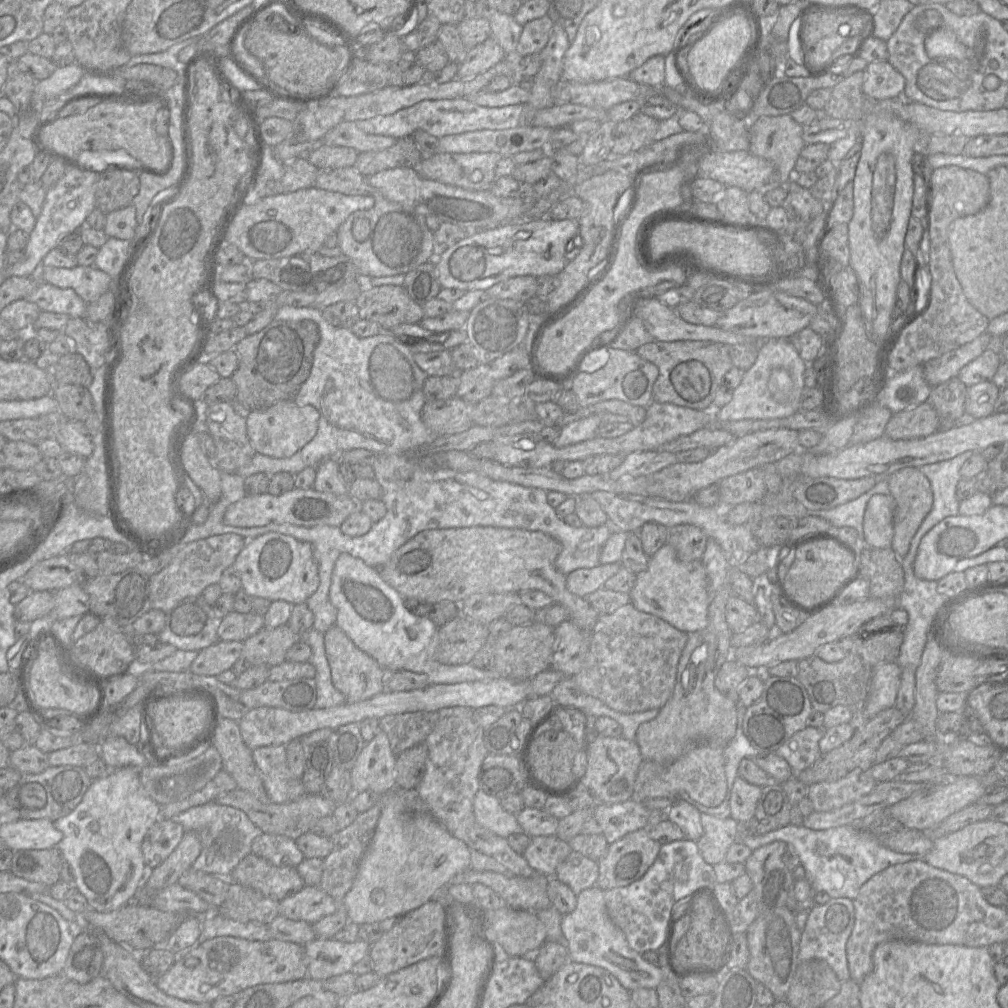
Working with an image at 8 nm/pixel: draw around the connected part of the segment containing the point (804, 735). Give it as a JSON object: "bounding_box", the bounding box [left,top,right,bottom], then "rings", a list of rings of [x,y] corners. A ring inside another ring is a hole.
{"bounding_box":[776,726,823,774],"rings":[[[807,726],[796,732],[776,753],[789,763],[795,774],[800,773],[814,764],[822,755],[819,741],[823,734],[823,728]]]}

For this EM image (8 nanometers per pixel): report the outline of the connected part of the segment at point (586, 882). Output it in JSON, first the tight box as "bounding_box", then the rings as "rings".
{"bounding_box":[554,851,599,896],"rings":[[[572,851],[561,862],[554,877],[566,884],[578,896],[583,890],[596,886],[599,876],[598,862]]]}

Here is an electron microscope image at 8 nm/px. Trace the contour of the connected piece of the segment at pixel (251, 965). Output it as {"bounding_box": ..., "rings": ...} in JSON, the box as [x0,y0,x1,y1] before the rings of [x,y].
{"bounding_box":[155,936,307,1004],"rings":[[[222,936],[201,943],[178,958],[166,973],[155,978],[155,983],[168,996],[185,1002],[212,1004],[223,996],[237,996],[249,987],[297,981],[307,976],[307,958],[301,945],[276,939],[250,941]]]}

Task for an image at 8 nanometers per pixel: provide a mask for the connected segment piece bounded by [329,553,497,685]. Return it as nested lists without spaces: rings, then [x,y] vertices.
[[[342,553],[336,560],[332,572],[329,599],[337,611],[336,626],[345,632],[353,643],[370,655],[386,673],[395,671],[411,671],[428,676],[430,684],[457,684],[493,679],[497,675],[494,670],[481,670],[471,663],[446,665],[435,660],[438,627],[427,617],[412,614],[404,606],[404,598],[380,576],[376,568],[370,567],[359,558]]]

